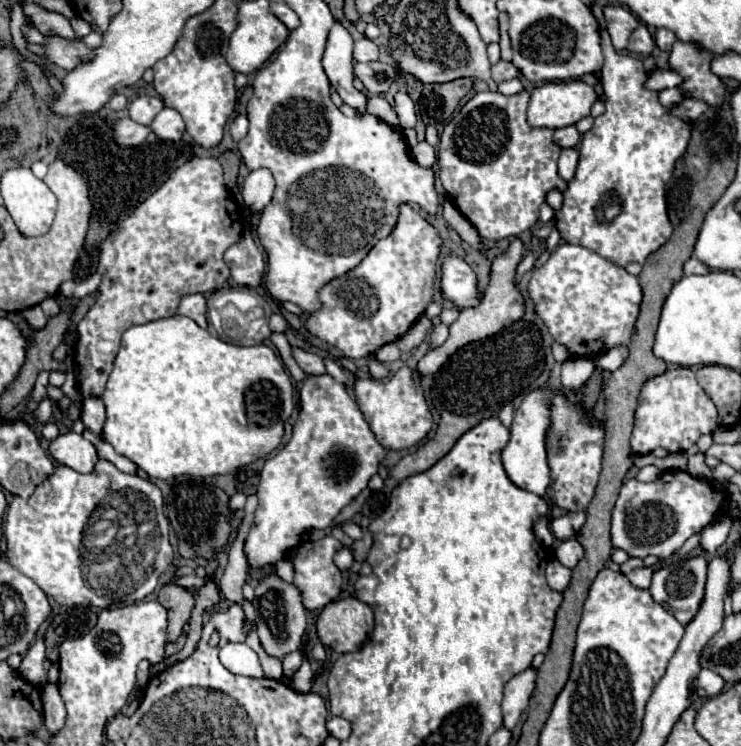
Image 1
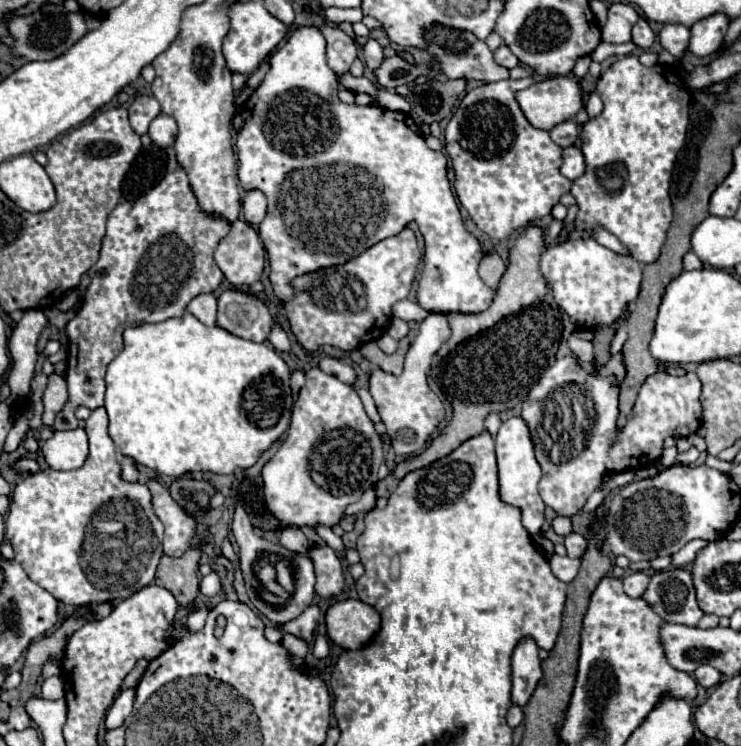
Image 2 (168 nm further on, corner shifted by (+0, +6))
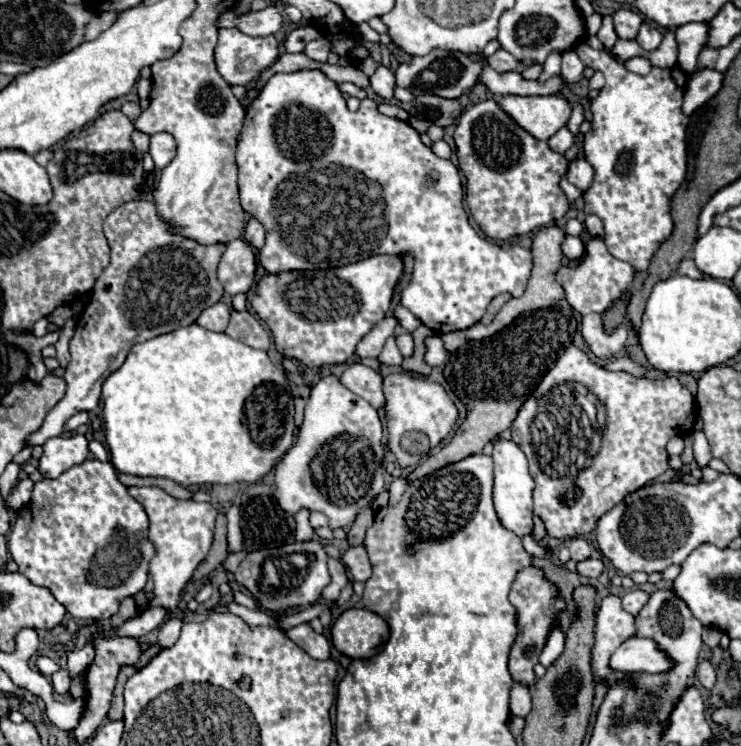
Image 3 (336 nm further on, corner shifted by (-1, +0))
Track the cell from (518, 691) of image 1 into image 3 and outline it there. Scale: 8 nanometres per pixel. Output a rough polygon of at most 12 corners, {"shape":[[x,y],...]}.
{"shape":[[542,570],[518,572],[510,602],[518,638],[514,682],[532,686],[534,666],[564,608]]}

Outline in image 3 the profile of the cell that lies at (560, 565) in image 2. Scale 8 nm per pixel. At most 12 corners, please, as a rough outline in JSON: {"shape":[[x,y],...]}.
{"shape":[[594,558],[576,564],[580,576],[596,578],[604,568],[602,560]]}

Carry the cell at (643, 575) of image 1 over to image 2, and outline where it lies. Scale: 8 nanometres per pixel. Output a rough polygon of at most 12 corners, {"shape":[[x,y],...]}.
{"shape":[[631,572],[623,578],[625,594],[641,598],[649,576]]}

